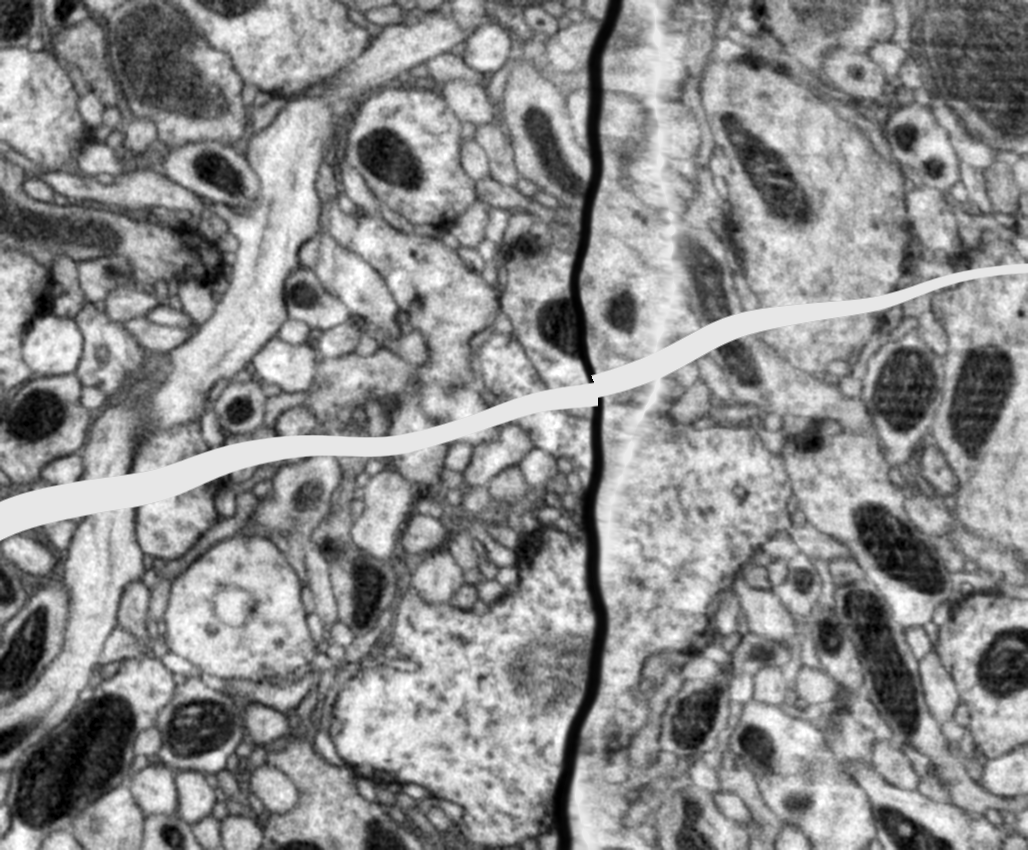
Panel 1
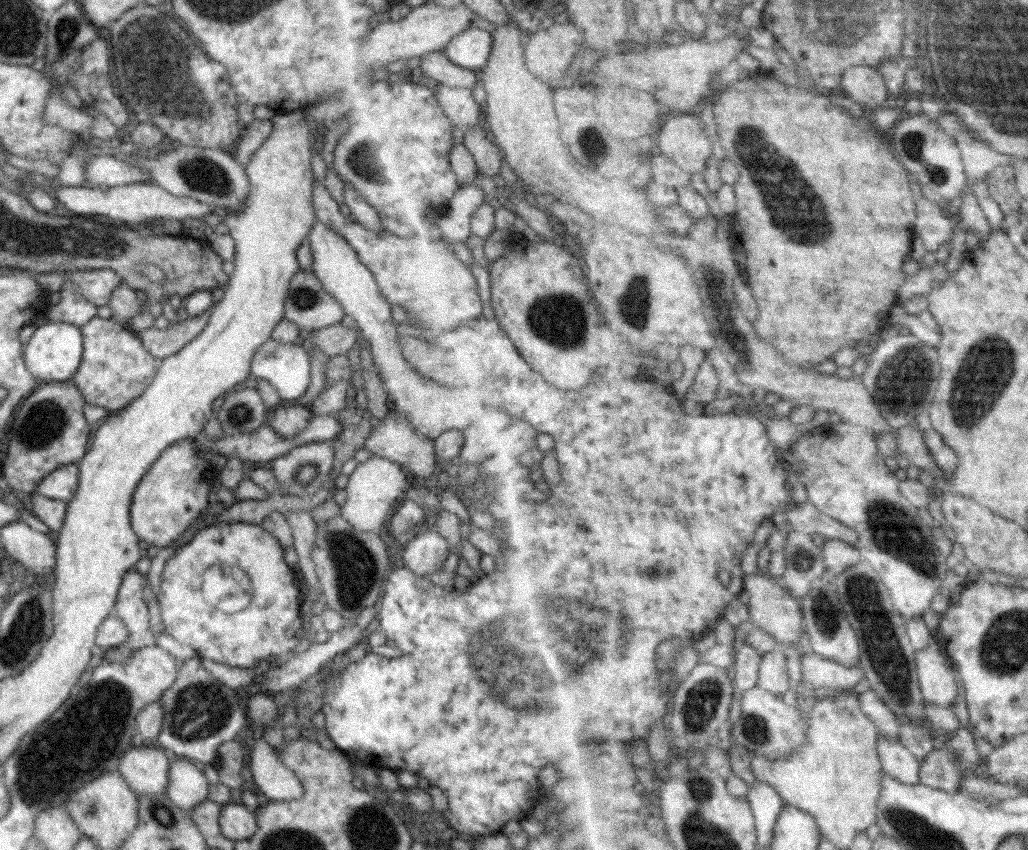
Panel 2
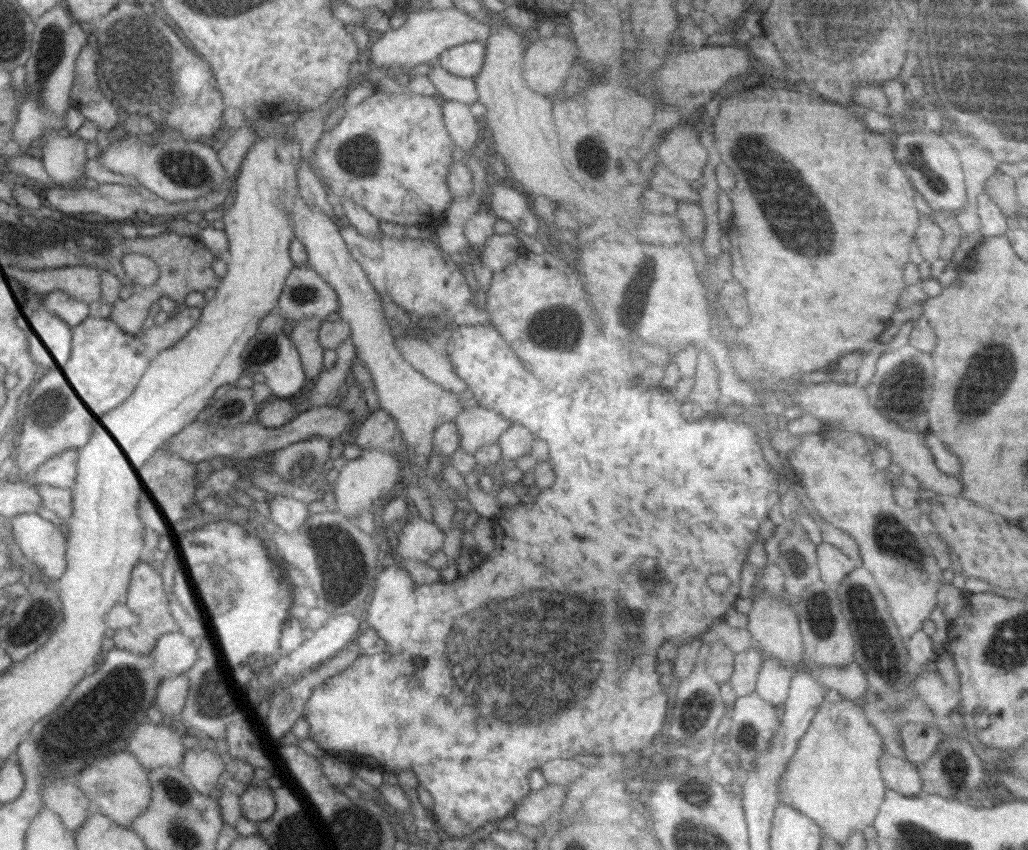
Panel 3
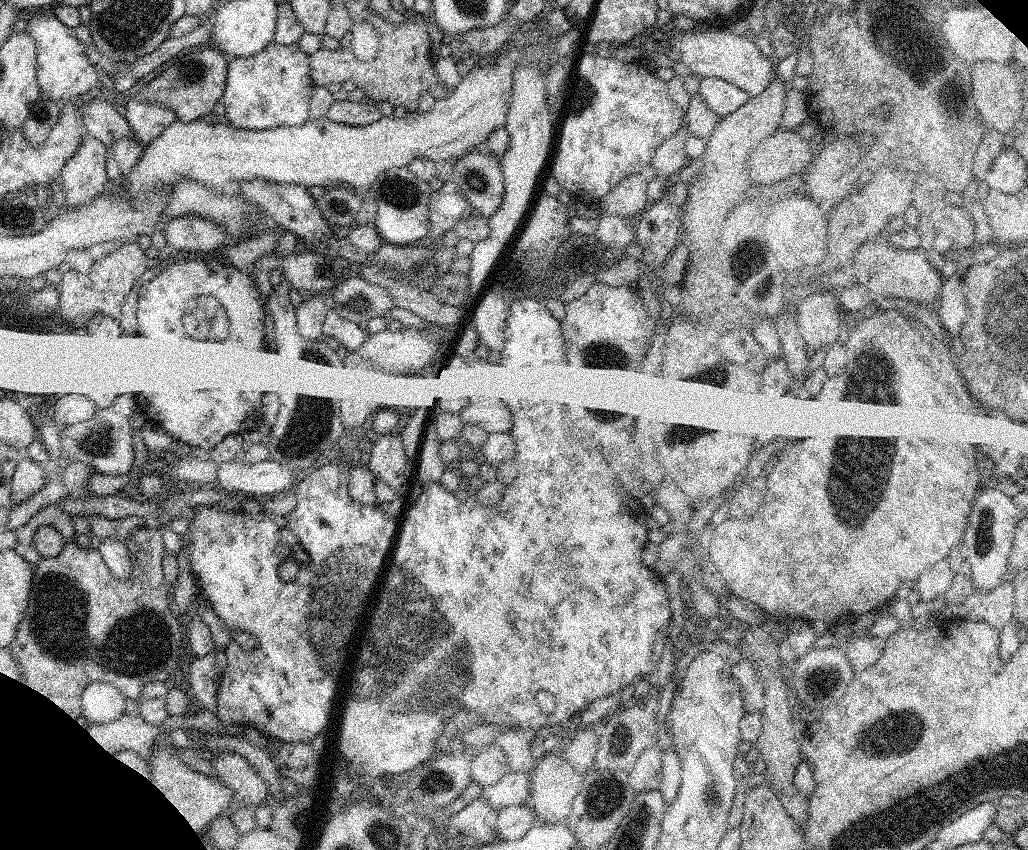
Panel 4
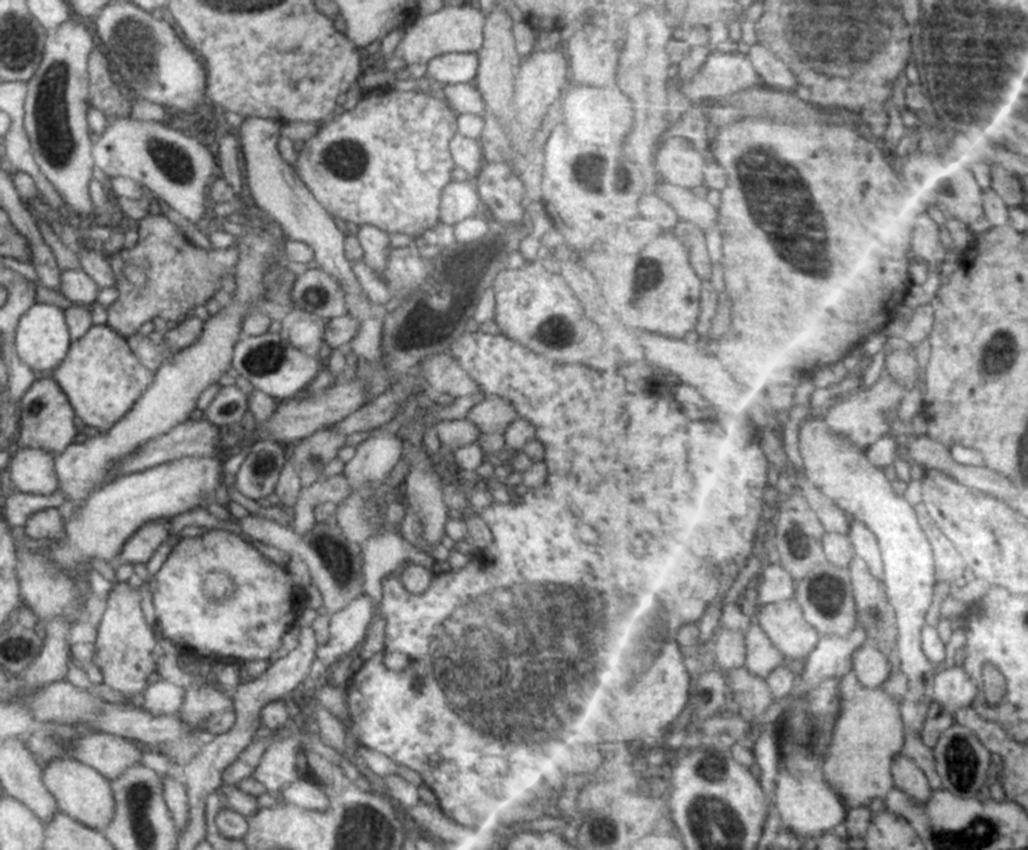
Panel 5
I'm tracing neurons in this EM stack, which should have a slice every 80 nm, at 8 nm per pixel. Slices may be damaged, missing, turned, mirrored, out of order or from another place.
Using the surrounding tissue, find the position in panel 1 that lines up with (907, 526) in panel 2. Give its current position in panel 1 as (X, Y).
(909, 544)

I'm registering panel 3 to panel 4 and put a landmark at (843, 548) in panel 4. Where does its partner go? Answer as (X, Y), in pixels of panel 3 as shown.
(836, 281)

